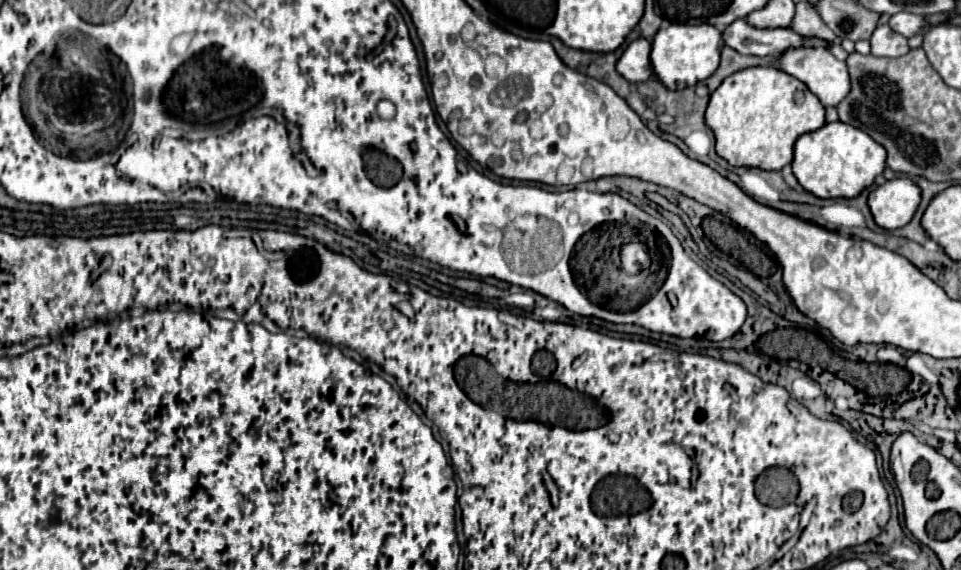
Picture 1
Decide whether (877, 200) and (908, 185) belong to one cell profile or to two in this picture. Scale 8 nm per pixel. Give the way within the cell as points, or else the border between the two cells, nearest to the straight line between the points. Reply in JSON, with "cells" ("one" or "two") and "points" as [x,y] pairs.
{"cells":"one","points":[[897,187]]}

